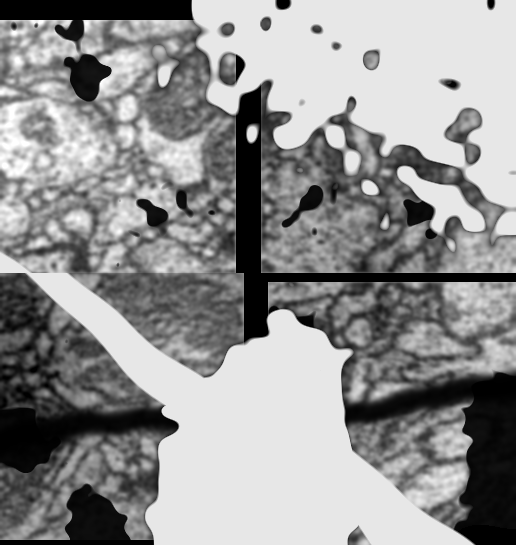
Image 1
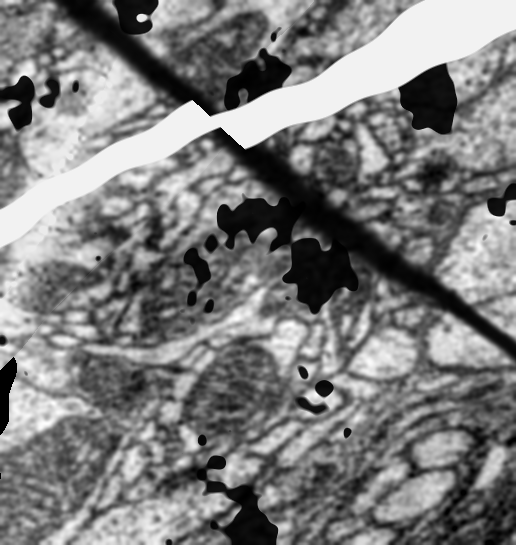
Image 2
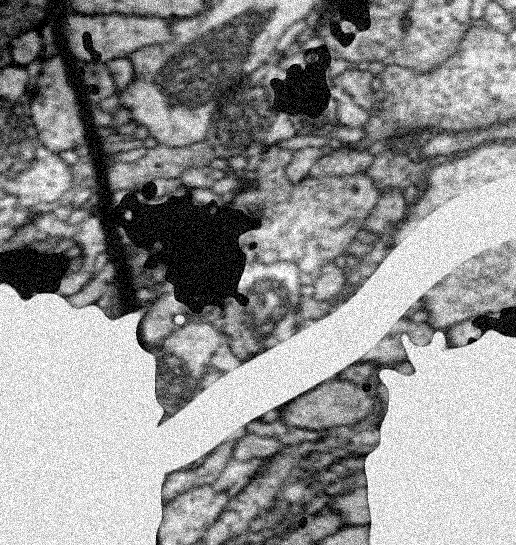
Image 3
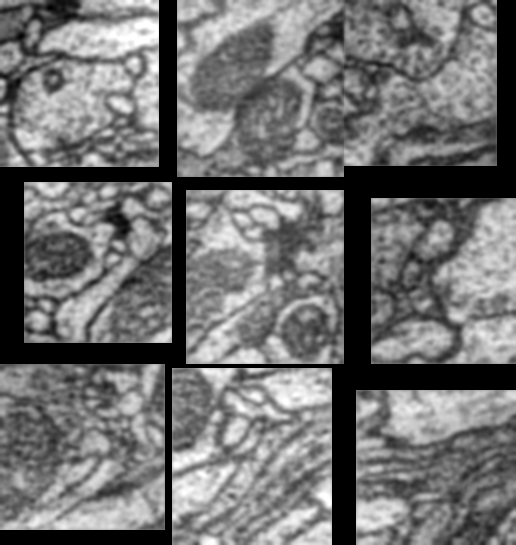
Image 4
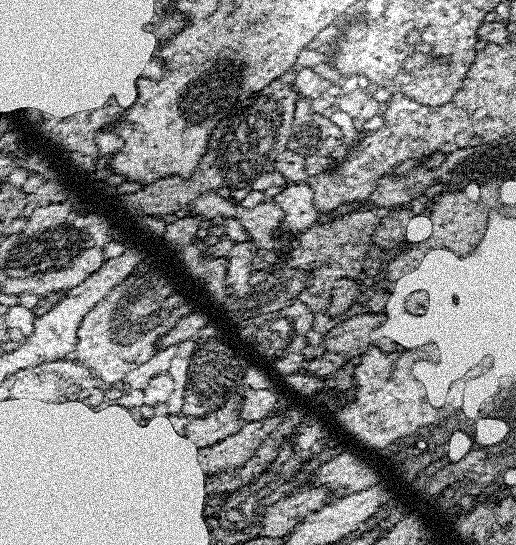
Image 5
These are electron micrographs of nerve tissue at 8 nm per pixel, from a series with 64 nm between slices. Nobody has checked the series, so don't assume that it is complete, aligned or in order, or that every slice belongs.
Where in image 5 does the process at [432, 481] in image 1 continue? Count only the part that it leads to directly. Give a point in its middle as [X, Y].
[337, 521]

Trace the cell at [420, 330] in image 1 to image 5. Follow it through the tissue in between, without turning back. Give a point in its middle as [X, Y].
[354, 337]

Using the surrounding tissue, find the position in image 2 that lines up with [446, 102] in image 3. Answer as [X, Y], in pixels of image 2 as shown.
[474, 142]

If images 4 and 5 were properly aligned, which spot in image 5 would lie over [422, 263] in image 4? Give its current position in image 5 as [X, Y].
[384, 260]

